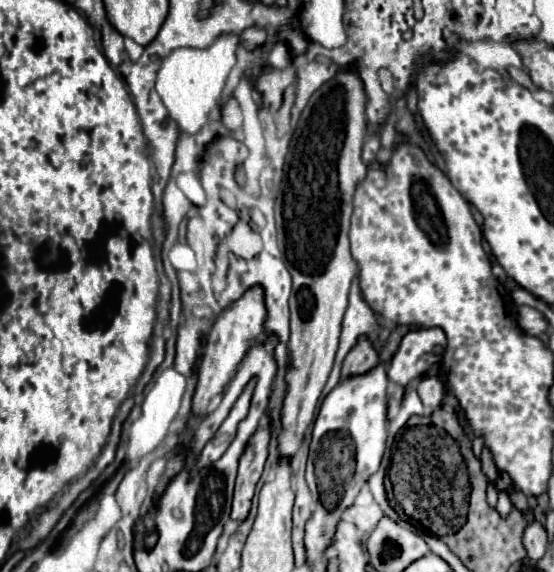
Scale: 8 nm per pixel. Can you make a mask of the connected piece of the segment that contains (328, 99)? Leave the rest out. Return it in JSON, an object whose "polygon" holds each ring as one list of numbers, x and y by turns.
{"polygon":[[338,70,334,78,324,82,308,100,302,116,298,120,296,132,290,142,284,164,284,180,274,204,276,228,278,228,278,246,284,258,288,272,292,274,292,296,290,296,290,354,292,368,286,376,288,394,282,408,282,426,284,432,278,436,278,456,294,458,302,436,308,424,314,418,314,408,320,398,320,392,332,370,334,354,338,348,340,324,348,306,348,290,358,272,356,260,350,254,350,216,352,216,352,196,358,182,368,172,362,162,362,144,368,136,366,122,366,92,364,82,356,70]]}

